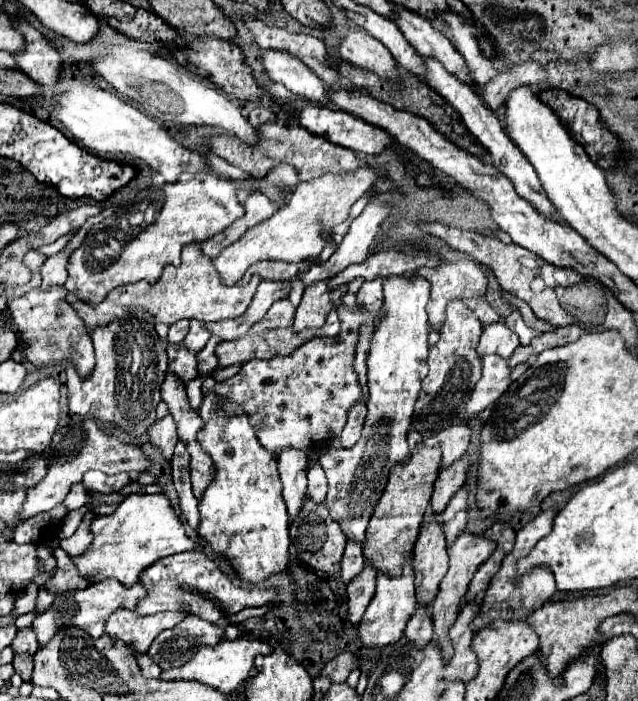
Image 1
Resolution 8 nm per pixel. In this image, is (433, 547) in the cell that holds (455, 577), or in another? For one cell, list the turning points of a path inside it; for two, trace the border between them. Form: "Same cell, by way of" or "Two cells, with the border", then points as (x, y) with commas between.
Two cells, with the border (430, 606), (435, 600), (438, 586), (441, 584), (442, 578), (446, 575), (449, 568), (447, 543)

